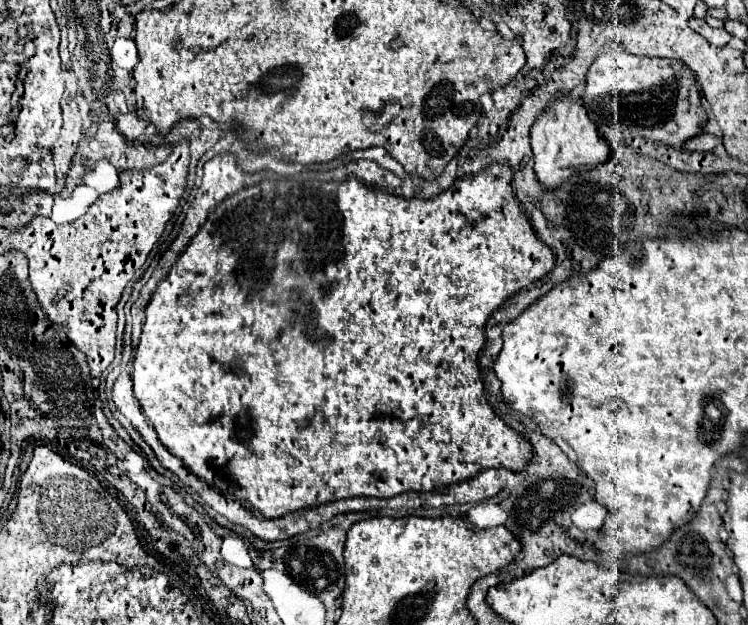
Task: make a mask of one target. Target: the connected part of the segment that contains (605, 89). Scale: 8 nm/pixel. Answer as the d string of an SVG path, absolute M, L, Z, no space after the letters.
M609 42L589 68L581 100L597 126L617 124L621 130L629 130L635 136L675 148L693 138L707 120L707 112L701 104L701 86L683 64L677 64L677 60L627 54L619 42Z

